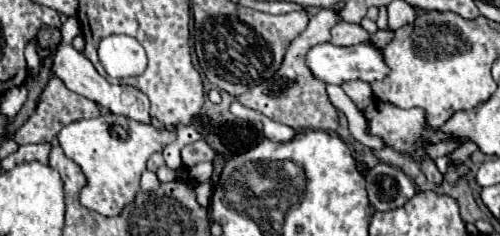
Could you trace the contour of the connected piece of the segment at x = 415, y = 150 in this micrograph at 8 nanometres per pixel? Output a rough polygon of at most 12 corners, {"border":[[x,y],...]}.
{"border":[[377,100],[363,114],[371,136],[407,154],[436,184],[429,144],[457,140],[431,128],[425,110]]}

